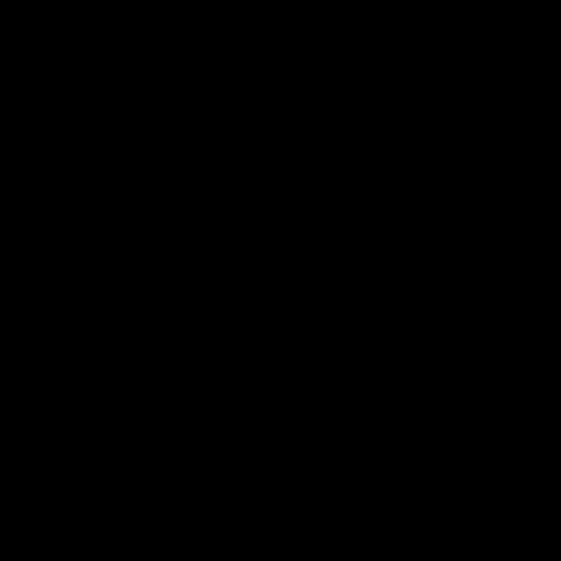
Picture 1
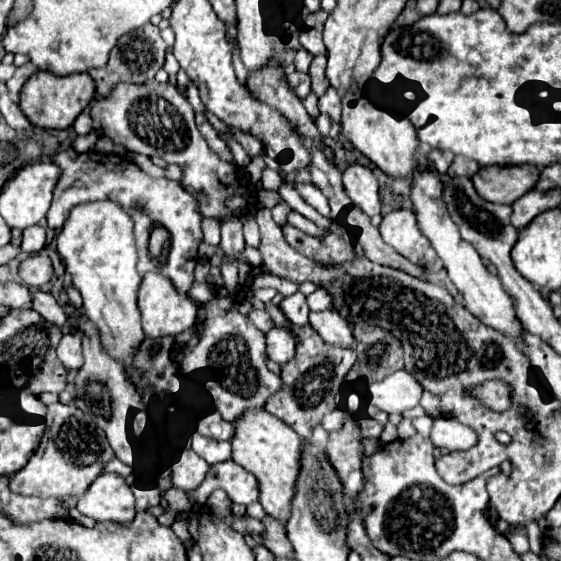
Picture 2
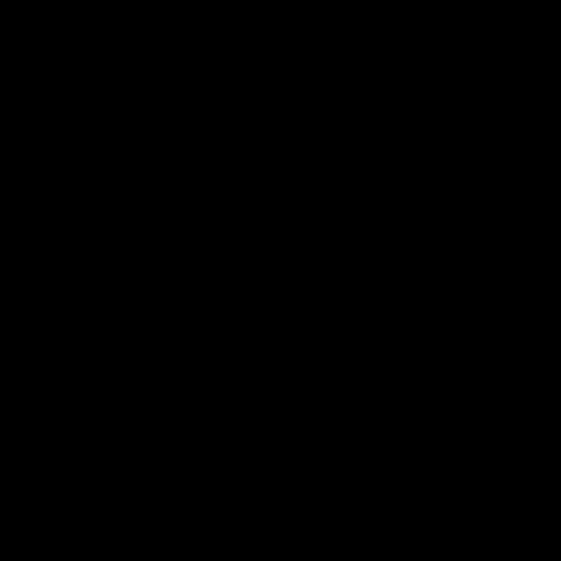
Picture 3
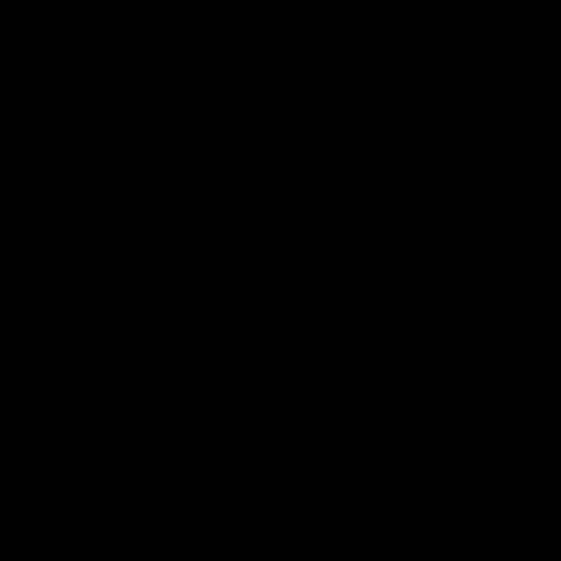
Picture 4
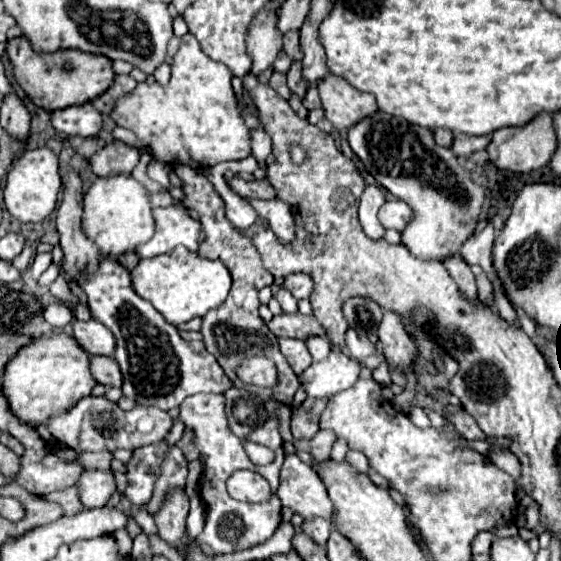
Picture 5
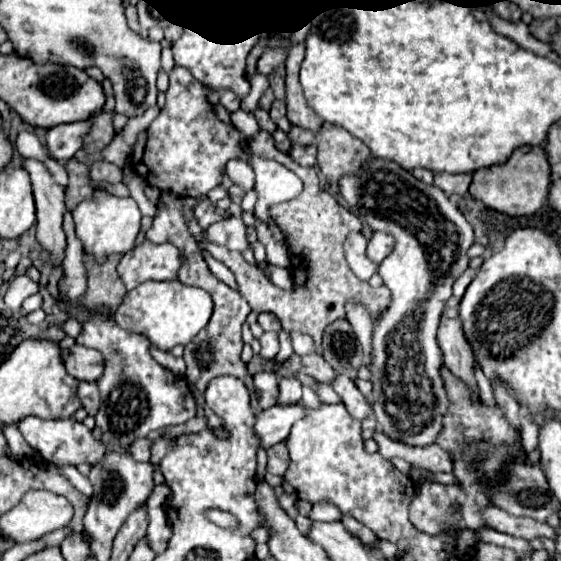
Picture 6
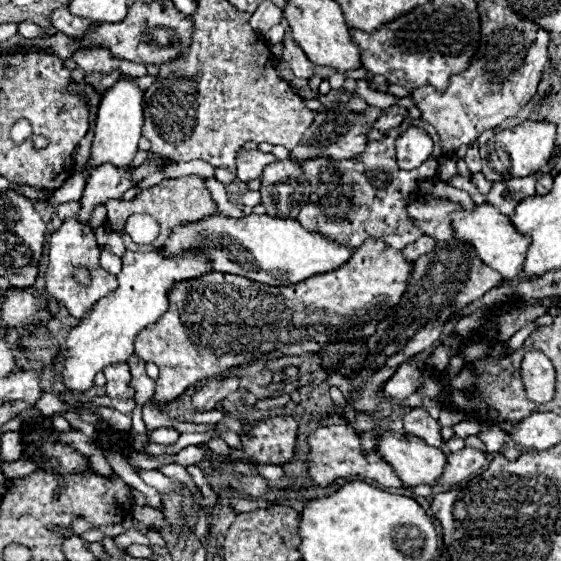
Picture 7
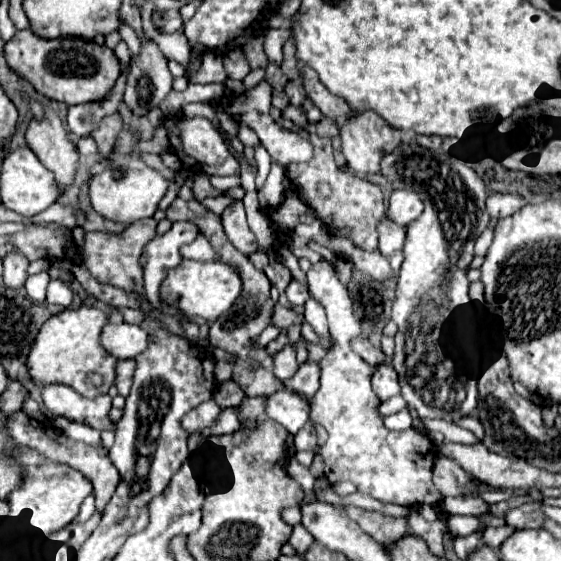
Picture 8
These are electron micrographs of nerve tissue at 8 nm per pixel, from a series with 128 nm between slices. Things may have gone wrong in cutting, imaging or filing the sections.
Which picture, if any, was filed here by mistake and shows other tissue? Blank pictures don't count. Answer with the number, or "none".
7

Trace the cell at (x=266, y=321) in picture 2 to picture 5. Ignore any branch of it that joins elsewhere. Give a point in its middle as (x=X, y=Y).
(x=285, y=325)

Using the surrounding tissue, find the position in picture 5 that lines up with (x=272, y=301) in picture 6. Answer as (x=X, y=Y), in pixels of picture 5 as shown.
(x=294, y=271)

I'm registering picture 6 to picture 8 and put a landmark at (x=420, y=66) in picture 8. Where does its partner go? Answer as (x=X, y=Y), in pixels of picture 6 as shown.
(x=407, y=102)

